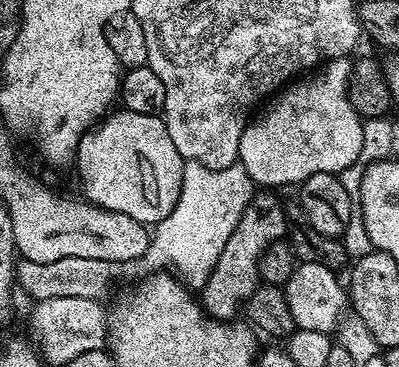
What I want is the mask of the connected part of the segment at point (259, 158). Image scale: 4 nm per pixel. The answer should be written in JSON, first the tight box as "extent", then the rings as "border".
{"extent":[238,57,365,188],"border":[[[350,57],[322,63],[310,76],[292,81],[259,119],[248,121],[241,136],[238,165],[249,172],[256,187],[295,188],[317,172],[342,175],[362,156],[365,122],[351,103],[352,65]]]}

